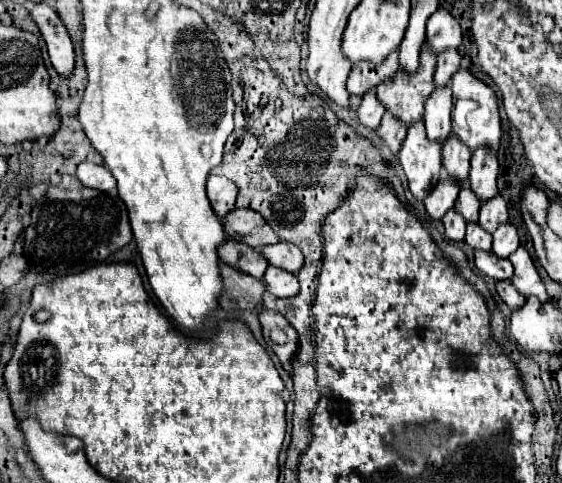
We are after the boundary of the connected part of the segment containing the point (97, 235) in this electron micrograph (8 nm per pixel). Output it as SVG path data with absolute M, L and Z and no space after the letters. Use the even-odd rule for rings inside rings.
M63 176L57 186L51 186L43 200L31 210L31 224L25 230L23 256L29 262L29 272L49 274L51 282L59 276L79 272L91 264L107 260L133 238L127 208L121 198L111 198L105 192L81 186L75 176ZM81 214L95 214L91 224L81 222Z

